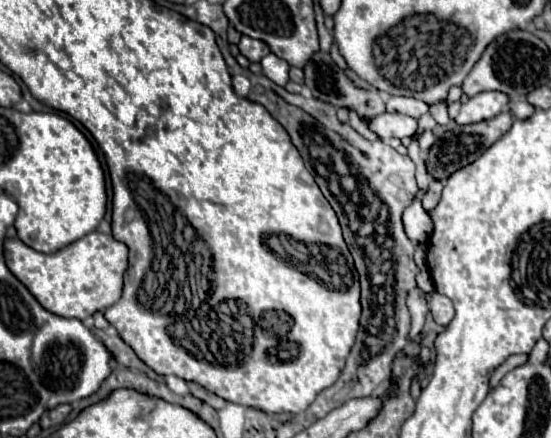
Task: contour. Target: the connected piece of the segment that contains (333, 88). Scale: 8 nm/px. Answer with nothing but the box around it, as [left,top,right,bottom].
[303,51,385,125]

